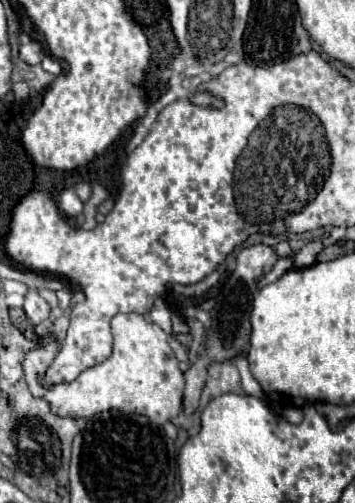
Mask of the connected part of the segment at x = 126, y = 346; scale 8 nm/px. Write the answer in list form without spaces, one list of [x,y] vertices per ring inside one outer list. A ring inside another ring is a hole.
[[[118,313],[112,319],[112,335],[114,335],[112,355],[102,365],[96,365],[80,373],[72,383],[58,383],[44,387],[38,381],[40,353],[48,353],[48,345],[56,345],[52,339],[46,345],[40,345],[40,349],[28,353],[24,361],[24,375],[32,395],[44,397],[56,415],[70,415],[74,419],[76,417],[90,419],[96,413],[118,409],[134,415],[144,415],[158,425],[172,421],[182,409],[184,375],[168,345],[168,335],[156,323],[148,323],[148,315],[124,315],[124,313]]]

